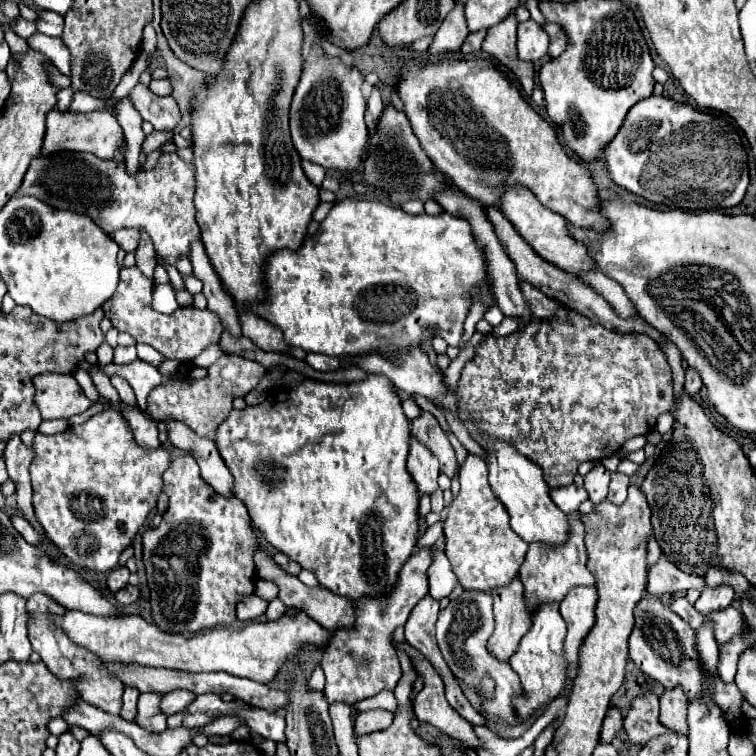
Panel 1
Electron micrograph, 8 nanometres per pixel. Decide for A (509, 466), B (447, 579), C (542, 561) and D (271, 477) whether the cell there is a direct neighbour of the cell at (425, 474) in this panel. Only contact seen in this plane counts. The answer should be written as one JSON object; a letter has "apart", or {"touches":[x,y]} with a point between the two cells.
{"A":"apart","B":"apart","C":"apart","D":{"touches":[407,470]}}

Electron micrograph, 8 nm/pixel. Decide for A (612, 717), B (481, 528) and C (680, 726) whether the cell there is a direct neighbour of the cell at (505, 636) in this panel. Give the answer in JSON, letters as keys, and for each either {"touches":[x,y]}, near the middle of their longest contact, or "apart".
{"A":"apart","B":{"touches":[505,585]},"C":"apart"}

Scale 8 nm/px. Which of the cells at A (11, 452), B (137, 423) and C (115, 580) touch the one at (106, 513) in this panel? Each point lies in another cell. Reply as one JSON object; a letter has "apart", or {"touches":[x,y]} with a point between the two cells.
{"A":{"touches":[32,489]},"B":{"touches":[141,444]},"C":{"touches":[112,569]}}

